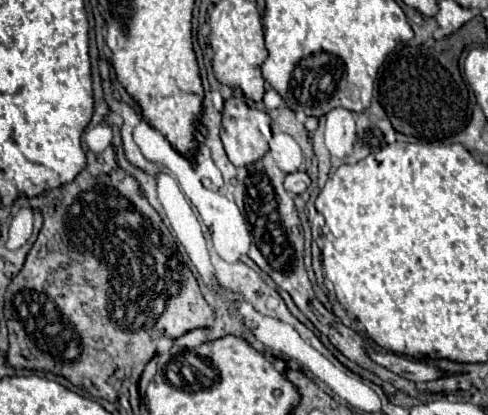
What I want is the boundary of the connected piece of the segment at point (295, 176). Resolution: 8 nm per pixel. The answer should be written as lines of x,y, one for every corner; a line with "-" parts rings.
304,170
288,174
286,180
284,180
284,188
292,194
302,194
302,192
308,190
308,186
310,186
310,176

